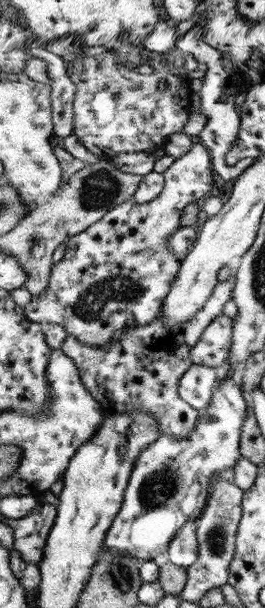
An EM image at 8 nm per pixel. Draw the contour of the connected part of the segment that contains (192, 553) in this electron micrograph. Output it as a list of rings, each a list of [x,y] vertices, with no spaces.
[[[191,520],[179,530],[178,535],[170,542],[169,550],[167,550],[169,563],[185,570],[195,564],[199,554],[196,535],[197,523]]]

